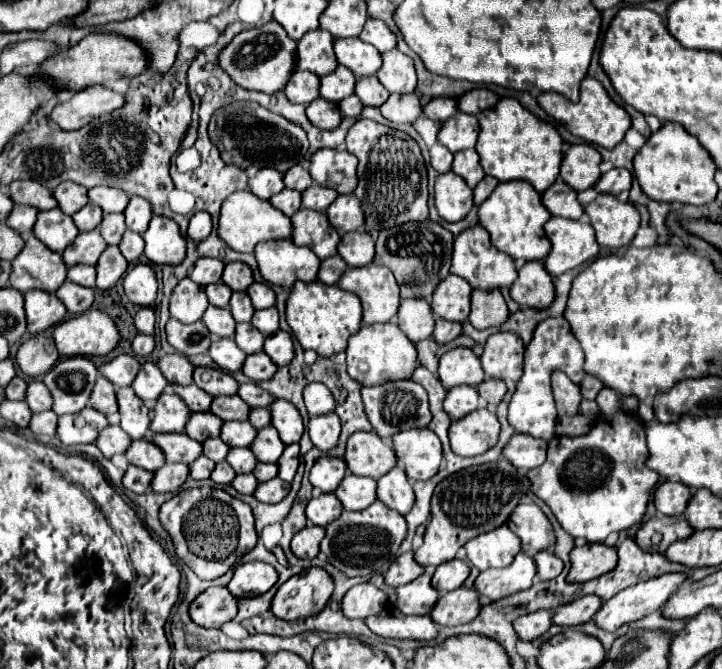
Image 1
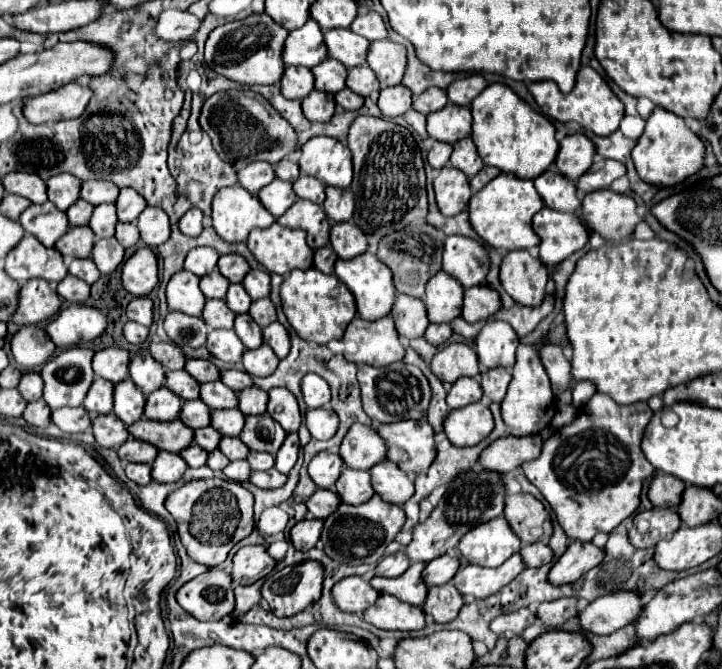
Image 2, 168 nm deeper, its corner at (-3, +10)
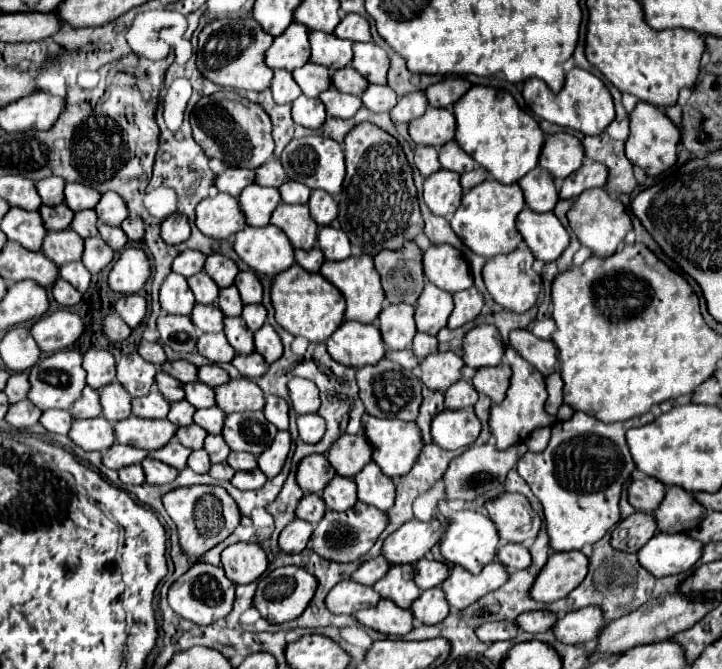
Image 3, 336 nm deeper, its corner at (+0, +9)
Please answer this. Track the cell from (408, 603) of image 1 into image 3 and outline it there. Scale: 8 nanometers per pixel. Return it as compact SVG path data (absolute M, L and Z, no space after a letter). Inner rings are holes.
M410 564L390 566L388 574L374 584L374 590L400 608L410 608L410 604L420 596L420 588L414 584Z

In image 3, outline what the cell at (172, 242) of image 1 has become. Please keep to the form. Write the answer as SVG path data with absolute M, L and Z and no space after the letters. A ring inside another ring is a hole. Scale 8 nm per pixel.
M130 214L122 224L120 228L124 230L124 234L130 238L130 240L142 240L144 236L144 222L142 218L138 218L136 214Z

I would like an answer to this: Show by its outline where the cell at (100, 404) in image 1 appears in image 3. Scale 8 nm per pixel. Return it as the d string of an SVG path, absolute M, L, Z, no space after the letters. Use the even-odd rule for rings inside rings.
M86 386L82 390L82 396L72 404L72 416L76 420L82 420L82 418L96 418L100 416L102 412L102 406L100 406L100 396L98 396L98 390L92 390L90 386Z

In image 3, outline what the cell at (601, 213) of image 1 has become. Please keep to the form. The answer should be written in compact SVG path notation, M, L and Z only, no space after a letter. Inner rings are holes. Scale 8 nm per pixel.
M592 188L592 190L584 190L576 202L572 204L572 208L568 210L568 222L572 232L578 236L580 244L590 248L594 256L612 256L612 252L618 248L618 244L624 242L624 236L628 234L628 230L632 230L632 222L630 216L626 214L626 208L622 202L612 200L608 196L608 192L604 188Z

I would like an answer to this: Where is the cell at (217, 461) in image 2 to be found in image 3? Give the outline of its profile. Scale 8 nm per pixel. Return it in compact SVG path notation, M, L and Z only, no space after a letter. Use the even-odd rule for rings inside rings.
M194 450L188 458L188 468L192 468L196 474L206 474L210 470L210 458L206 450Z

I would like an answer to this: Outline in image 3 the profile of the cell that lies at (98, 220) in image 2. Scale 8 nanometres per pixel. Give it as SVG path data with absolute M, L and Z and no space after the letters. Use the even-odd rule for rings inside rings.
M84 210L84 212L78 212L70 224L70 228L80 234L82 238L88 238L88 236L98 236L98 218L94 214L94 210Z

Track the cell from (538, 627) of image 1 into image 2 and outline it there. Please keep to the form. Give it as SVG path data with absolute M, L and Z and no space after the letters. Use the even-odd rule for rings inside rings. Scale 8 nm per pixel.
M523 607L519 611L495 617L495 621L491 623L491 631L495 631L497 635L521 635L535 621L537 613L531 611L529 607Z

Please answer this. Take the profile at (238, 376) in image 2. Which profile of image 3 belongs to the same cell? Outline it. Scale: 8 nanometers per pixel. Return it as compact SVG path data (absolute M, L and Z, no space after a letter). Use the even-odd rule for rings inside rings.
M208 364L208 366L200 366L200 368L198 368L198 380L204 382L206 386L210 386L210 388L220 386L218 380L228 382L228 378L230 378L230 376L226 374L226 370L222 370L222 368L216 366L216 364Z

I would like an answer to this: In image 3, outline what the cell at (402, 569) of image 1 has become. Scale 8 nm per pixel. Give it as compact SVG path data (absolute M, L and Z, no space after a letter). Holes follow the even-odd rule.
M378 556L378 558L366 560L364 564L360 564L360 568L354 570L350 578L352 578L354 582L360 582L360 584L366 584L366 586L372 586L372 584L378 582L388 570L390 570L390 564L384 562L384 556Z

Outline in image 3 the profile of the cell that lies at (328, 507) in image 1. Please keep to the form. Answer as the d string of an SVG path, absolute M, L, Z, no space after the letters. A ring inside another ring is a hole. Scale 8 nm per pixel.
M304 494L296 508L296 518L316 524L324 516L324 512L326 512L326 506L324 506L324 500L320 498L320 494Z

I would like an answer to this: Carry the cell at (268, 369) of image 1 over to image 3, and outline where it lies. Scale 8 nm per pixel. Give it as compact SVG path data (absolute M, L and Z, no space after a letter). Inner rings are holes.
M252 352L248 356L234 356L232 364L238 368L238 372L246 378L258 378L266 370L266 362L258 352Z

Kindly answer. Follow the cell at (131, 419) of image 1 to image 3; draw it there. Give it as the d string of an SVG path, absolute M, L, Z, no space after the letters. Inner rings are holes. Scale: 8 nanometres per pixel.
M110 382L104 388L100 388L100 404L102 404L102 414L110 424L116 424L118 420L124 420L130 416L130 394L118 384Z

